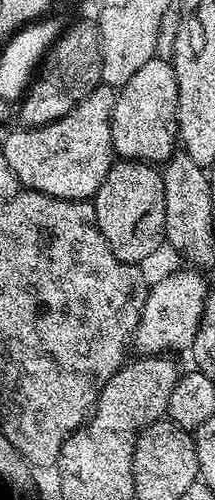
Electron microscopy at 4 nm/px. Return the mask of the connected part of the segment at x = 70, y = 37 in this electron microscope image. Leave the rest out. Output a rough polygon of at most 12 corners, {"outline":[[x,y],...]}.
{"outline":[[68,25],[19,104],[22,129],[61,119],[102,83],[100,29]]}

